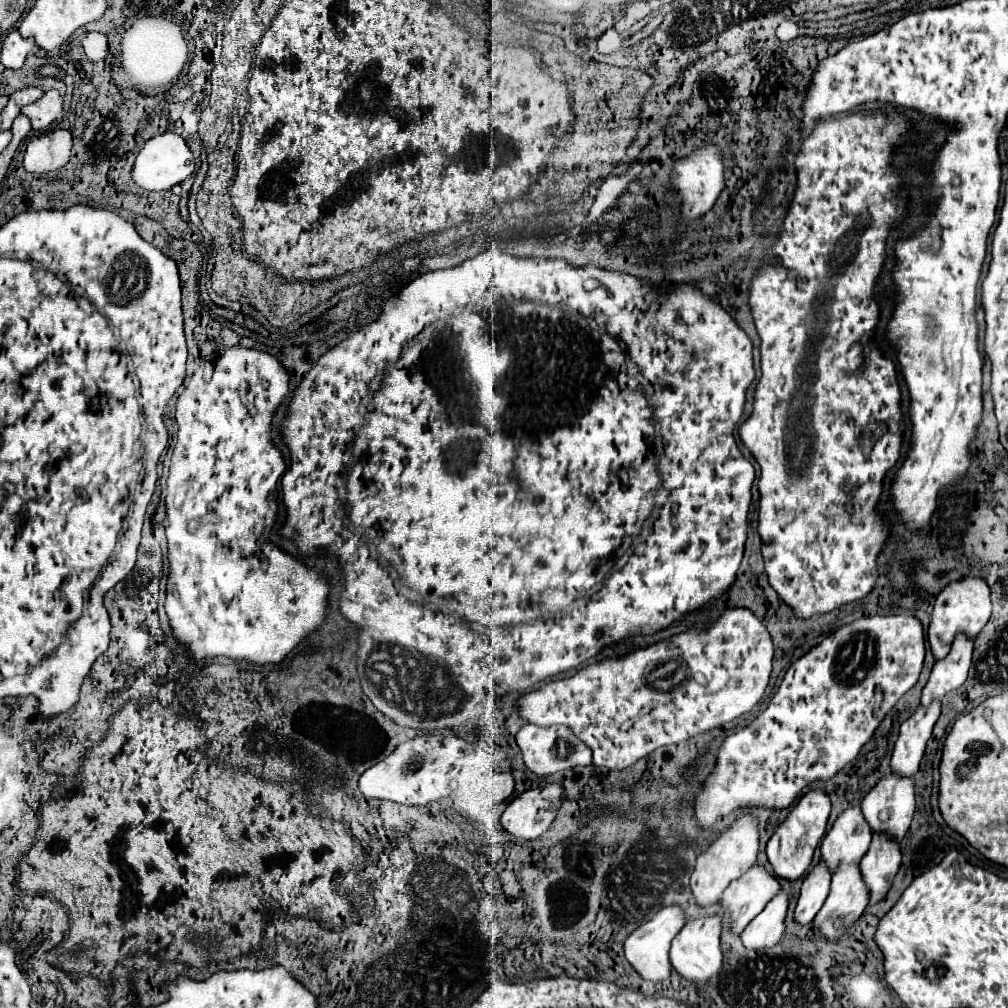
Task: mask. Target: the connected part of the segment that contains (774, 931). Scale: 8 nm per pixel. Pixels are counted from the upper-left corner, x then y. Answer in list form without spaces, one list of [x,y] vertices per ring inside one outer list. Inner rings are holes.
[[[778,892],[776,898],[772,898],[768,906],[760,912],[760,916],[756,916],[740,934],[744,948],[762,950],[776,946],[784,932],[786,910],[788,910],[788,896],[784,892]]]

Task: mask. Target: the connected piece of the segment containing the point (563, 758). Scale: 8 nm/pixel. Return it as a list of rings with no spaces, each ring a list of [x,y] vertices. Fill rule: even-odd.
[[[526,724],[520,728],[516,734],[516,744],[522,752],[524,764],[530,772],[536,776],[550,776],[556,772],[564,772],[576,766],[590,766],[592,764],[592,750],[578,740],[570,728],[566,726],[550,726],[550,728],[540,728],[534,724]]]

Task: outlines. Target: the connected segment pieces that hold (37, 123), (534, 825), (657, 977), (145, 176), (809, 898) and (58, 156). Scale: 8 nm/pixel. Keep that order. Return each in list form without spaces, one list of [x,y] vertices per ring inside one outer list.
[[[48,90],[38,102],[24,106],[22,114],[32,120],[34,130],[46,130],[62,114],[62,96],[58,90]]]
[[[550,784],[516,796],[502,814],[502,828],[520,840],[540,838],[560,810],[562,786]]]
[[[672,904],[672,906],[662,908],[652,920],[644,922],[640,928],[636,928],[626,938],[626,942],[624,942],[624,956],[634,966],[634,970],[640,974],[640,978],[650,980],[654,984],[660,984],[660,982],[670,978],[672,966],[670,966],[670,960],[668,960],[668,950],[670,950],[670,944],[672,944],[674,936],[680,932],[680,928],[684,924],[686,924],[686,920],[684,920],[684,914],[682,914],[680,906]]]
[[[164,132],[160,136],[150,138],[144,144],[140,154],[136,156],[132,178],[138,186],[158,192],[158,190],[170,190],[172,186],[180,184],[182,180],[192,176],[194,170],[196,170],[196,158],[194,158],[192,150],[188,148],[186,140],[180,138],[180,134],[176,134],[176,132]]]
[[[820,862],[802,882],[800,898],[794,910],[794,920],[802,926],[810,924],[814,916],[820,912],[820,906],[824,906],[826,898],[830,894],[830,870],[824,862]]]
[[[52,130],[28,142],[24,168],[36,174],[60,170],[62,166],[68,164],[70,150],[72,150],[70,130]]]

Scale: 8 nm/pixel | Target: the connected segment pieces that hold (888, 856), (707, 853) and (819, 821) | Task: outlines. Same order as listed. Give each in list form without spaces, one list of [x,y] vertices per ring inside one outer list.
[[[876,834],[872,838],[870,850],[866,852],[866,856],[860,862],[862,878],[870,890],[868,908],[886,898],[888,890],[892,888],[894,876],[900,870],[900,864],[902,864],[900,846],[892,840]]]
[[[744,816],[738,818],[724,834],[720,834],[708,850],[704,850],[698,860],[696,868],[690,878],[690,890],[698,902],[698,906],[708,908],[712,904],[718,904],[722,892],[728,888],[728,884],[734,878],[740,878],[746,874],[752,864],[756,864],[756,854],[758,854],[758,820],[754,816]]]
[[[810,790],[808,794],[804,794],[798,800],[798,804],[790,810],[788,818],[772,834],[772,838],[768,840],[768,846],[766,846],[768,862],[772,864],[774,874],[778,878],[794,882],[808,870],[808,866],[812,864],[816,846],[822,840],[822,836],[826,834],[828,816],[830,816],[830,798],[822,790]]]

